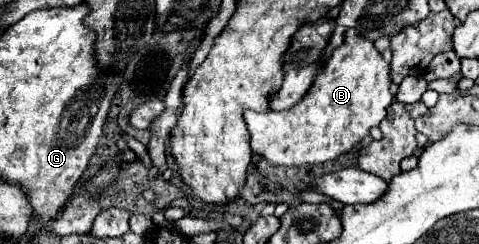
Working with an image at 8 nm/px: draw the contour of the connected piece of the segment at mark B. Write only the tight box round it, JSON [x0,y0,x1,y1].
[243,28,393,166]

